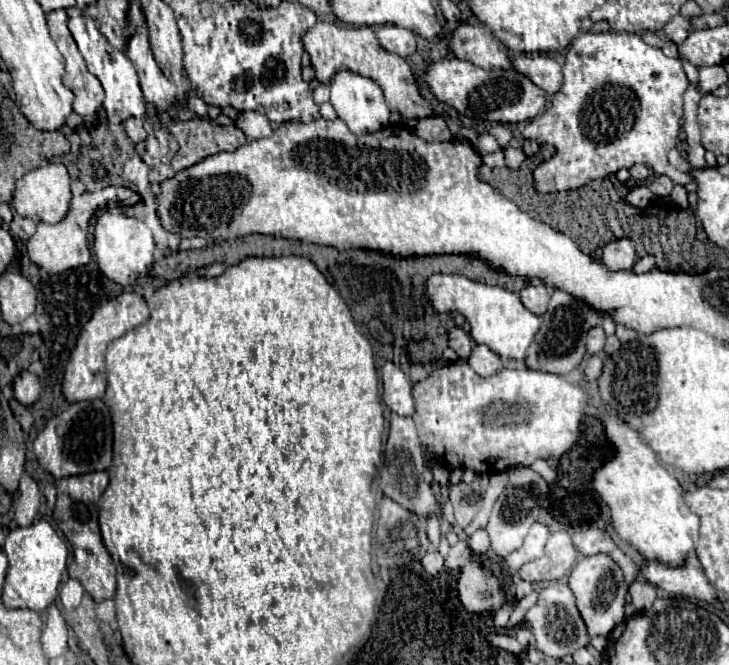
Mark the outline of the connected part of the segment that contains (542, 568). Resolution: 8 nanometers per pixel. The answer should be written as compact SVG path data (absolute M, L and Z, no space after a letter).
M555 532L549 536L545 554L531 562L531 576L535 582L549 582L549 580L559 580L565 578L571 568L575 566L579 558L579 552L567 532Z

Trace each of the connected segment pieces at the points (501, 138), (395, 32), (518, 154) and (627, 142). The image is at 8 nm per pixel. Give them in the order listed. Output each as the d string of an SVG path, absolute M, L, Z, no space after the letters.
M502 123L494 124L490 128L489 133L495 136L495 140L499 142L499 146L501 146L501 148L503 148L503 146L507 146L507 144L509 144L509 140L513 138L513 134L511 134L511 130L509 130L507 126L503 126Z
M385 24L383 28L379 28L377 38L387 52L393 52L397 56L409 56L415 52L415 34L411 30Z
M507 146L507 148L503 148L503 152L505 152L505 166L507 168L519 168L521 162L525 160L525 154L523 154L521 148Z
M581 32L567 50L567 62L563 66L563 86L551 98L551 106L545 114L533 118L523 128L523 138L553 144L557 154L539 164L533 172L535 188L541 194L575 190L585 186L595 178L605 178L615 174L619 168L631 168L633 164L645 164L653 174L665 174L675 184L691 182L691 174L679 172L667 160L671 148L679 142L679 128L683 118L683 92L689 80L683 72L681 60L665 56L659 48L653 48L641 40L637 34L629 32Z

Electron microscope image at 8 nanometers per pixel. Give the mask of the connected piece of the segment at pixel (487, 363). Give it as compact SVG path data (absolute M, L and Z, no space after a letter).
M475 346L467 364L479 374L479 376L489 376L489 374L495 374L497 370L503 368L503 362L501 358L491 352L487 346Z

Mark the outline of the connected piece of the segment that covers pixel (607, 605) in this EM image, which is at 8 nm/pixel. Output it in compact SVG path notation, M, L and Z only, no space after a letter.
M595 554L579 560L579 564L573 568L569 576L569 588L573 590L577 598L577 608L581 612L581 618L587 626L589 638L593 636L609 636L617 624L625 620L625 594L627 584L623 580L623 574L619 566L605 554Z

